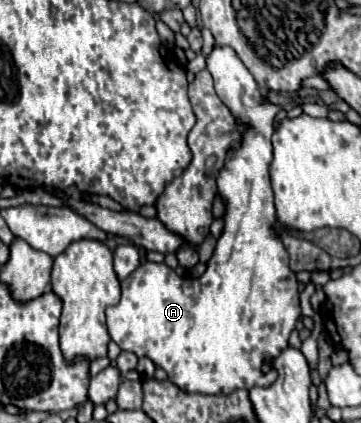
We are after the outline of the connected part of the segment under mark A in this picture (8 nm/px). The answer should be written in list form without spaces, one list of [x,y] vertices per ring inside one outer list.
[[[214,46],[206,56],[206,68],[214,78],[218,96],[232,108],[232,114],[250,124],[244,134],[244,144],[228,154],[228,164],[218,176],[218,190],[226,200],[224,232],[216,242],[214,256],[208,262],[206,272],[198,280],[188,278],[170,278],[174,274],[166,264],[144,262],[128,280],[122,280],[122,298],[116,306],[106,310],[108,334],[122,348],[130,350],[136,356],[148,356],[156,366],[162,366],[168,372],[168,378],[184,388],[186,392],[198,394],[220,394],[232,392],[238,388],[250,390],[252,386],[268,386],[276,380],[276,372],[262,374],[262,362],[278,356],[288,346],[288,336],[300,318],[298,302],[298,280],[296,274],[288,268],[288,254],[276,236],[272,236],[274,216],[274,196],[268,176],[268,164],[272,160],[272,120],[280,106],[264,102],[264,96],[258,90],[248,68],[228,46]]]

